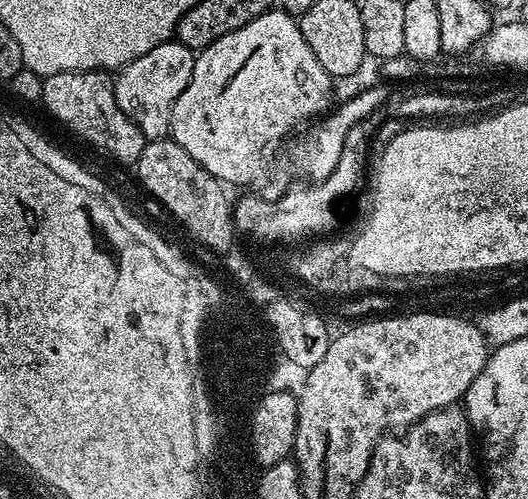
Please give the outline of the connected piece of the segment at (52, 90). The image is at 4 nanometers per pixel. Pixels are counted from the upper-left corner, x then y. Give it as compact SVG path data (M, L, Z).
M68 69L64 73L47 75L42 81L41 102L67 127L82 139L87 139L94 147L107 151L118 163L137 164L140 153L146 148L147 138L140 129L116 105L114 79L105 70L76 71Z

